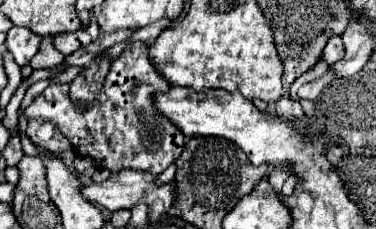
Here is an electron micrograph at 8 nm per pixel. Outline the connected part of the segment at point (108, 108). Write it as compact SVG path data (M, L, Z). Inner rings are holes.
M129 42L111 62L105 84L91 102L73 102L69 96L69 84L55 82L35 96L25 110L25 116L53 120L67 136L73 150L79 156L95 158L97 168L105 168L109 172L131 168L159 176L181 156L185 144L185 134L153 108L153 96L169 90L169 86L171 84L157 74L157 68L153 66L149 46L145 42Z

